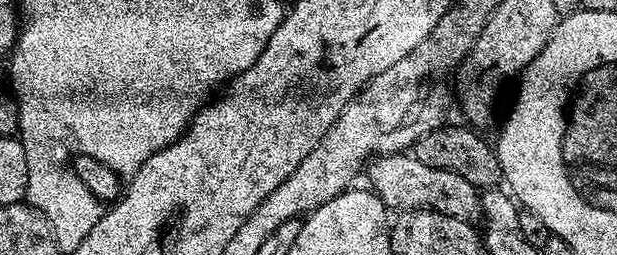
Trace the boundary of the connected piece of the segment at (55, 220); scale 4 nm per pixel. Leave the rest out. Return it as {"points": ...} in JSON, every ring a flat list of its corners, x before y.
{"points":[[68,149,45,150,39,154,24,151,28,156,28,186,25,201,35,206,46,217,52,232,58,234,84,234,92,232,104,213,104,204,92,192,71,165,72,152]]}

